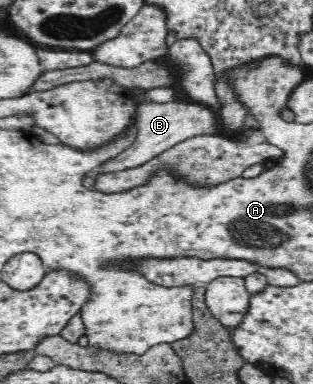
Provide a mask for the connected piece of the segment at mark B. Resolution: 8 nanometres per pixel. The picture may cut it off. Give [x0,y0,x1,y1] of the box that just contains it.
[98,101,221,174]

